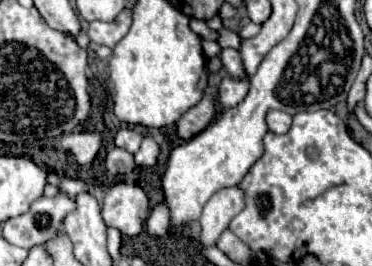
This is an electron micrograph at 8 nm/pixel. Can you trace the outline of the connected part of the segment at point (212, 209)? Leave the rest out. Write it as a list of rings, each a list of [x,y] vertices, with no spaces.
[[[241,186],[221,188],[205,204],[201,222],[201,244],[213,246],[219,234],[229,226],[229,222],[245,208],[245,192]]]

